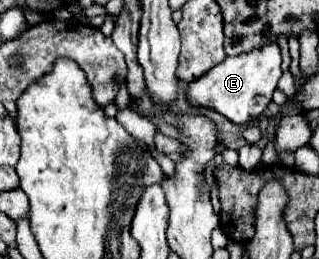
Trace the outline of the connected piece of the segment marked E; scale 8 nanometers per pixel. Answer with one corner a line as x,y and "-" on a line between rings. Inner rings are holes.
270,44
264,46
262,50
252,50
238,56
228,56
224,62
220,62
210,72
206,72
204,76
196,78
186,86
186,100
190,106
212,108
218,114
232,120
234,124
242,126
252,118
260,116
272,102
272,94
282,76
280,64
282,64
282,54
278,44

